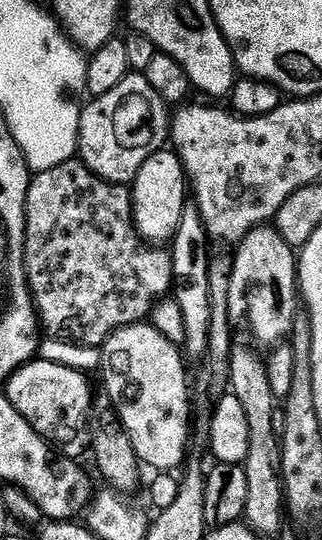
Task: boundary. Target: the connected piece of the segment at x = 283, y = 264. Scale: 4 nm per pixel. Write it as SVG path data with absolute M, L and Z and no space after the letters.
M274 227L255 230L241 242L238 251L234 273L232 271L229 274L229 312L234 315L246 313L251 335L262 345L274 345L277 341L284 340L298 321L298 305L300 309L298 257L295 250Z

